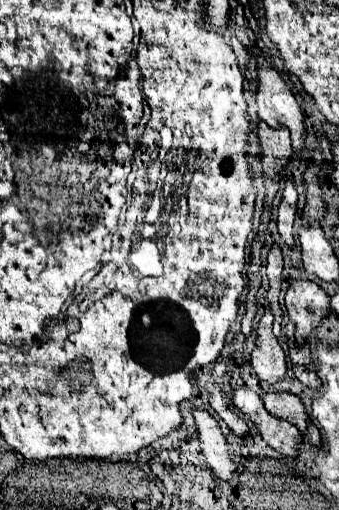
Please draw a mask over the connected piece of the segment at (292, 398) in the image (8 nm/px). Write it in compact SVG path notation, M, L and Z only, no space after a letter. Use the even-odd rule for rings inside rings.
M264 393L262 395L266 409L280 419L286 419L290 423L294 423L302 435L308 433L308 413L300 401L298 395L292 393Z

